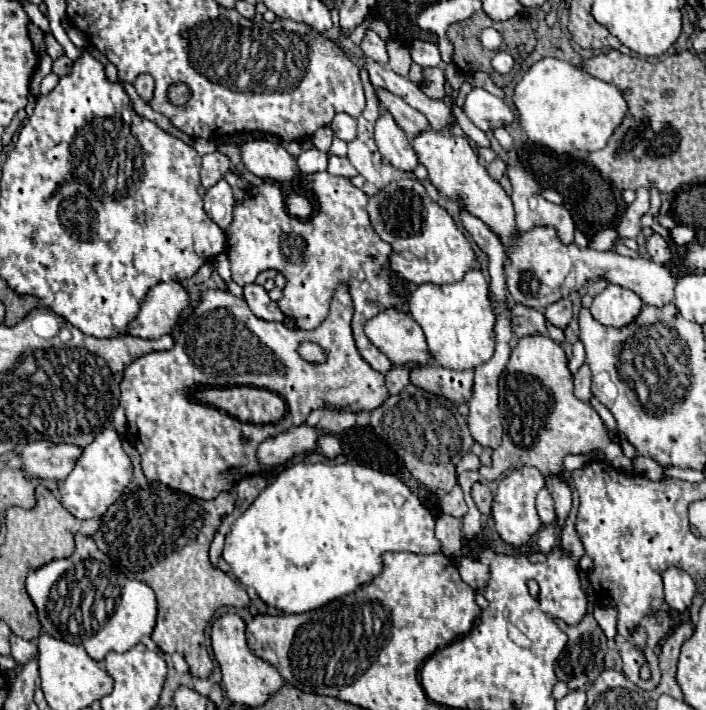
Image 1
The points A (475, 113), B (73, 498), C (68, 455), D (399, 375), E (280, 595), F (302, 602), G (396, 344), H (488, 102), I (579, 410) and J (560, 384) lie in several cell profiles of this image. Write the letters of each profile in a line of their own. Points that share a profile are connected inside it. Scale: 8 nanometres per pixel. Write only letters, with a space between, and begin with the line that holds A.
A H
B
C
D
E F
G
I J

